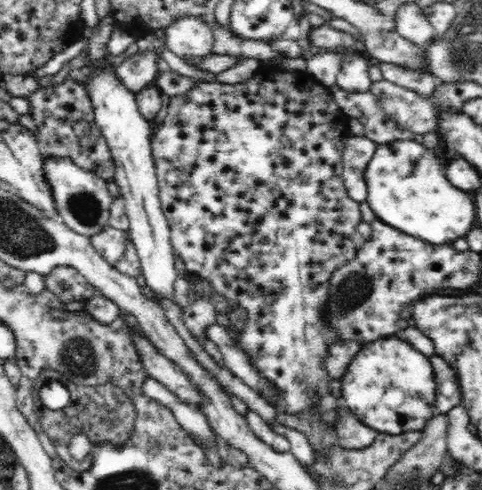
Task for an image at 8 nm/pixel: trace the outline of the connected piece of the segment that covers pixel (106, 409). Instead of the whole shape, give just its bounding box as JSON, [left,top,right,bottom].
[35,383,136,470]

